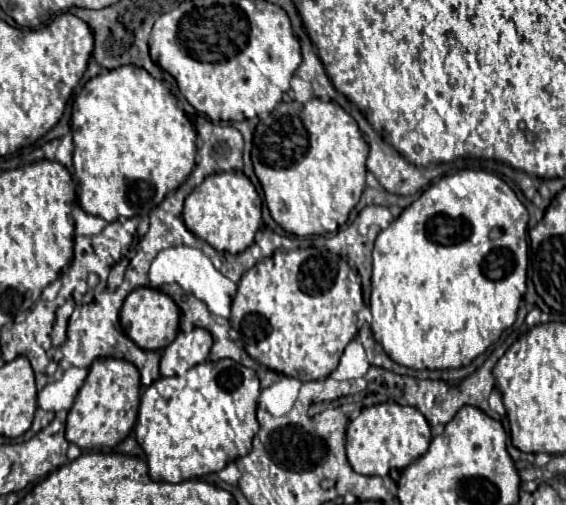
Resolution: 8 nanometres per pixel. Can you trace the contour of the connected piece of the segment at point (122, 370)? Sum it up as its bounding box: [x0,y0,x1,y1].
[66,358,140,450]

